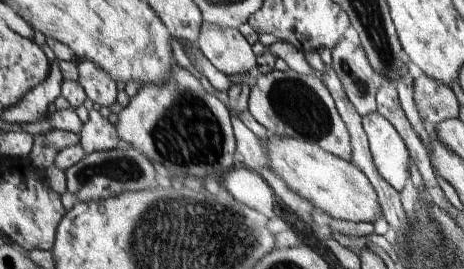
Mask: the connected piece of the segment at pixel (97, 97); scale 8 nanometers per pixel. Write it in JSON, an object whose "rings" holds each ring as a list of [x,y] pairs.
{"rings":[[[86,60],[78,65],[79,83],[93,103],[117,109],[118,90],[116,81],[96,63]]]}

